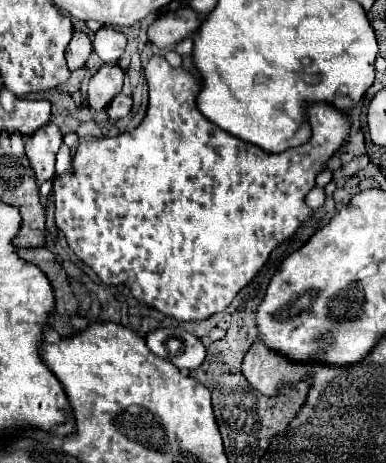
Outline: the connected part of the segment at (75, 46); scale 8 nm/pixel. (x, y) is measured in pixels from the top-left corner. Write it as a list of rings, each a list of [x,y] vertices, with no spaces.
[[[74,32],[68,48],[66,48],[66,62],[70,72],[82,68],[88,60],[88,56],[92,54],[92,44],[90,38],[84,32]]]

